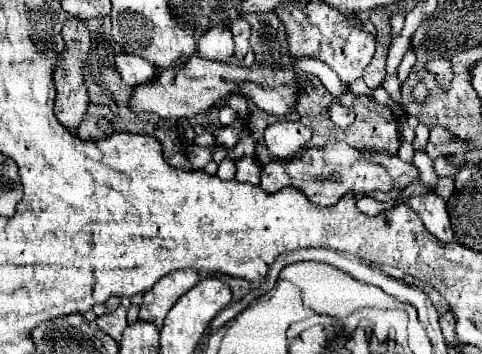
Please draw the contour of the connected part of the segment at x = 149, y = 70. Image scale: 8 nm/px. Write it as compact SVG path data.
M117 54L115 66L117 66L117 72L121 72L121 78L125 80L125 84L129 84L131 88L155 82L159 76L157 64L135 54Z

